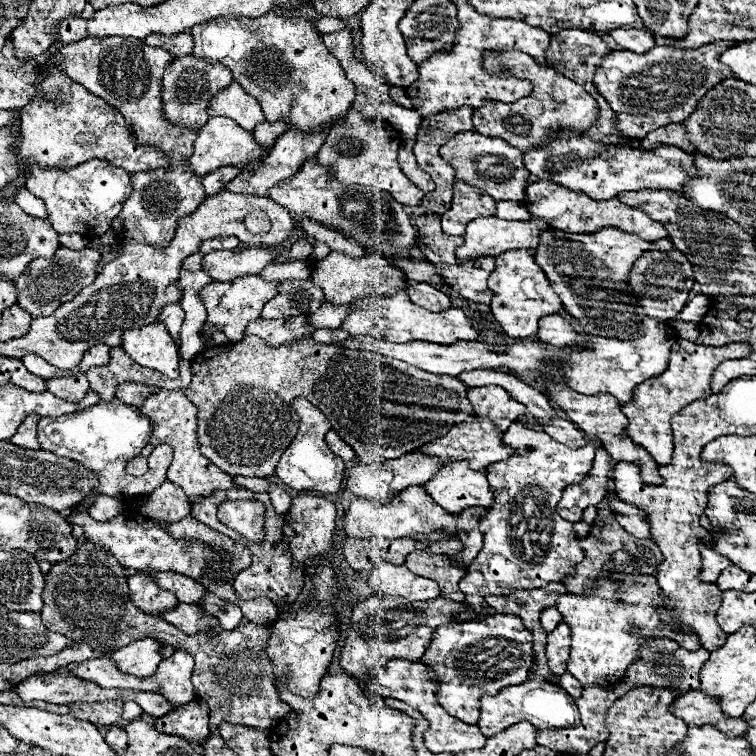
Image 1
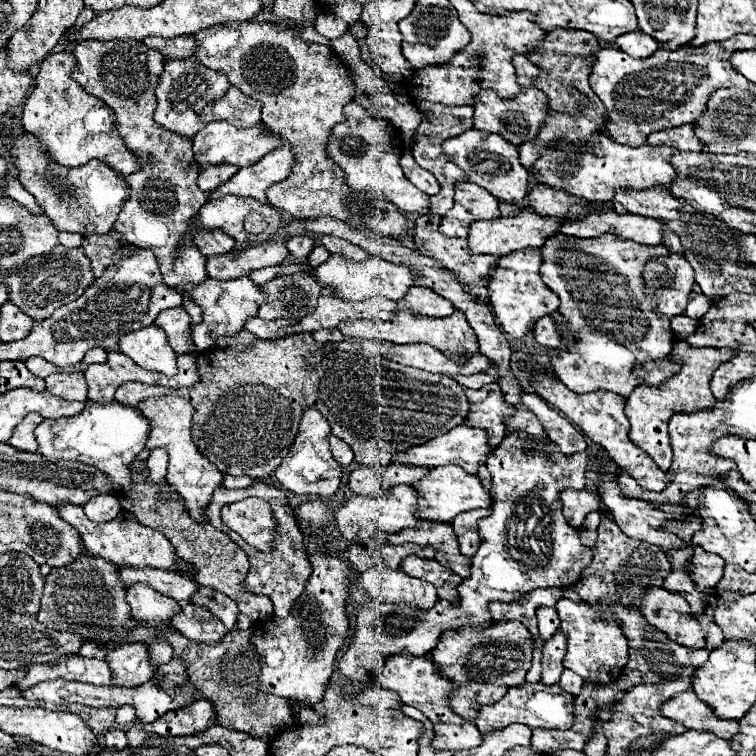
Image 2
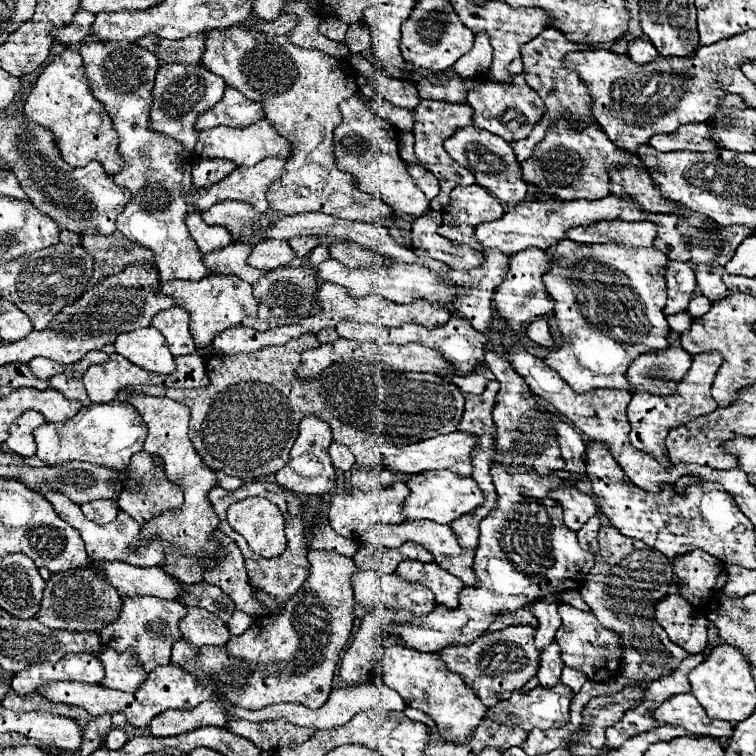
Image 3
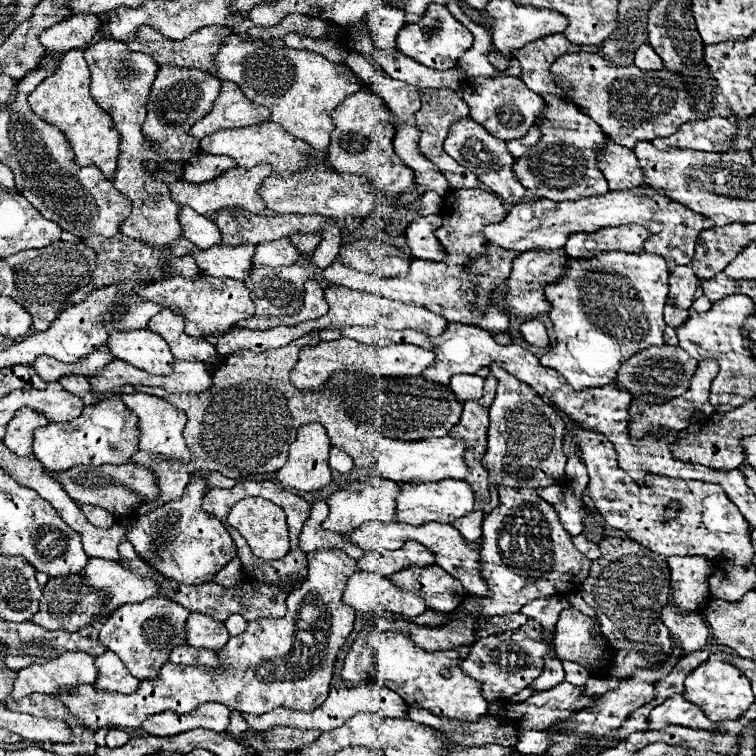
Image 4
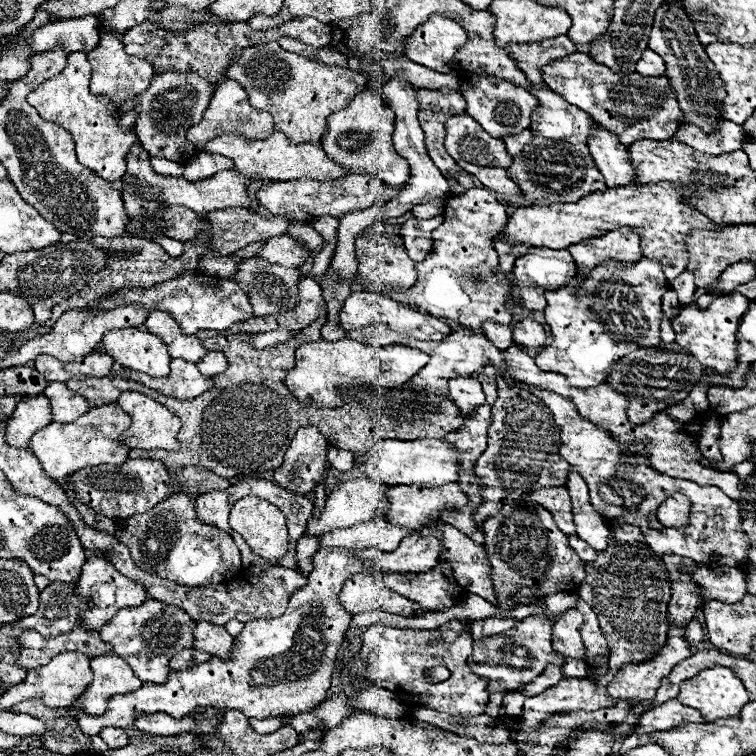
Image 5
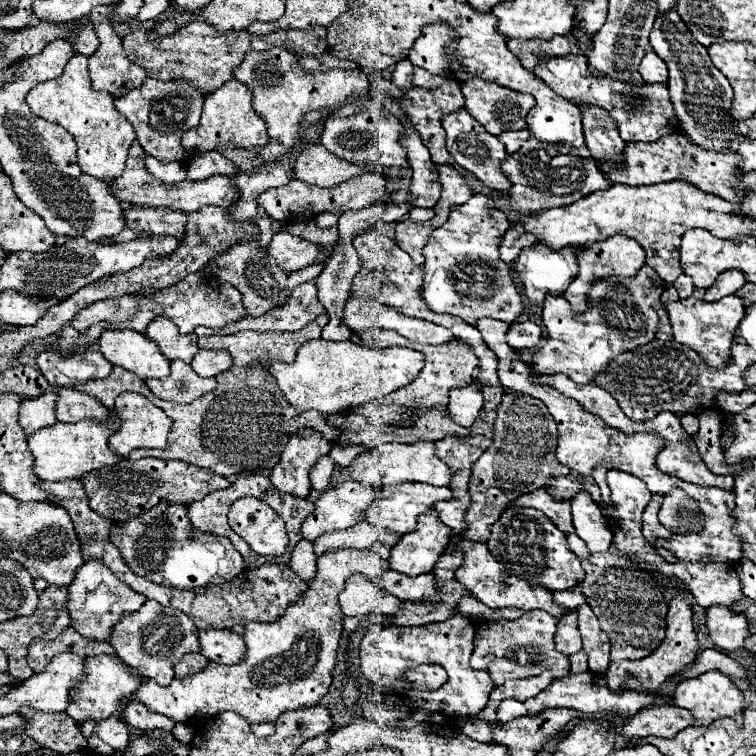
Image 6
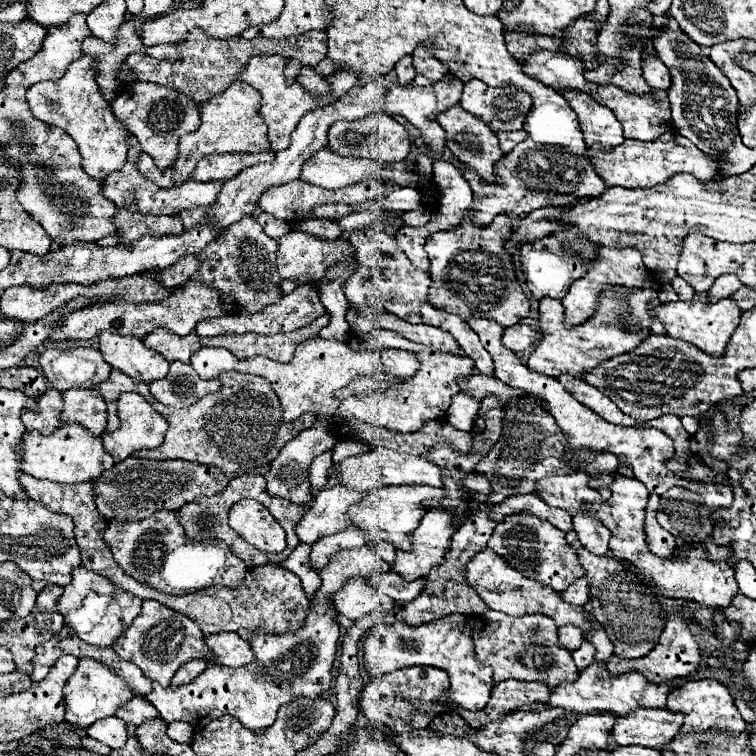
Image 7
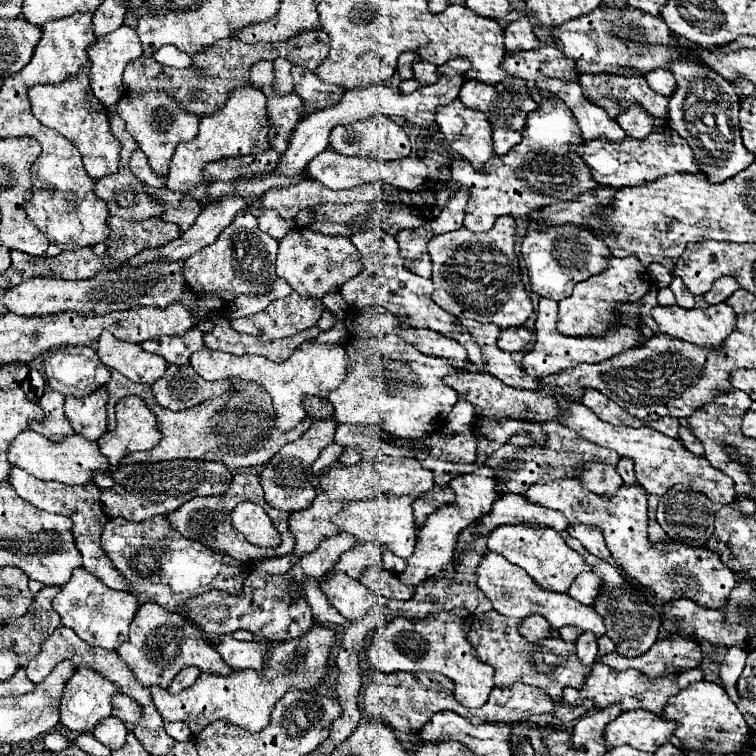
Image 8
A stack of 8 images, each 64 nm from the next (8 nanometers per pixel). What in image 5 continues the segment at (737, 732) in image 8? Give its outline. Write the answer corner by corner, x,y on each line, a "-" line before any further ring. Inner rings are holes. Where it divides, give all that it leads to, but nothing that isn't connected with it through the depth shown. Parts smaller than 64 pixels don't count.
712,666
702,670
694,678
688,678
686,682
680,684
678,698
686,706
700,710
700,714
704,714
704,722
712,722
718,718
738,718
742,706
750,702
744,682
738,676
734,676
734,672
726,666

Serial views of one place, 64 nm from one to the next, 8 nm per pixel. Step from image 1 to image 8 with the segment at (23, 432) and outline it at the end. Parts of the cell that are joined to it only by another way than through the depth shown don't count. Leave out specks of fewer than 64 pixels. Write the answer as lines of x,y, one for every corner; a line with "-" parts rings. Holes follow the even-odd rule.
46,390
44,396
40,398
40,408
44,410
44,420
42,422
32,422
30,430
36,430
42,436
54,436
54,434
72,434
72,426
66,420
64,414
64,396
54,390

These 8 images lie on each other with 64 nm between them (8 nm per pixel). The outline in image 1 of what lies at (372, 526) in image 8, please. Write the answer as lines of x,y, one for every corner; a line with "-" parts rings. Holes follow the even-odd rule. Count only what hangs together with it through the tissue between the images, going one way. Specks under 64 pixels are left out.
468,460
444,464
444,470
440,470
432,482
426,482
424,490
428,490
448,514
460,514
474,506
490,508
496,500
488,482
488,472
472,470

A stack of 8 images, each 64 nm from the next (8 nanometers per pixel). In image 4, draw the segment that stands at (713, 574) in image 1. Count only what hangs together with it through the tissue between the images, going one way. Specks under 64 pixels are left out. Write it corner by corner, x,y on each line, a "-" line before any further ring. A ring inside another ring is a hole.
672,556
668,558
672,574
672,602
678,610
694,612
710,596
708,578
714,572
714,562
704,556

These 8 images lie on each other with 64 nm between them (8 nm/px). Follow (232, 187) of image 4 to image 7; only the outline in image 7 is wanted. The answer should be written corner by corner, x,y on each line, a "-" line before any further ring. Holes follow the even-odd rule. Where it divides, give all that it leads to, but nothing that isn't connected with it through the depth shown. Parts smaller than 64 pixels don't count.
132,136
128,138
128,160
124,164
124,168
116,174
110,174
108,178
102,180
104,184
104,190
102,194
108,196
116,208
128,208
128,210
140,210
142,214
178,214
182,210
190,210
194,206
210,206
218,200
218,194
222,190
222,180
212,180
212,182
184,182
182,186
176,186
176,188
168,188
168,190
162,190
158,188
154,182
150,182
148,178
144,178
138,168
136,168
136,162
142,154
142,148
138,144
138,140

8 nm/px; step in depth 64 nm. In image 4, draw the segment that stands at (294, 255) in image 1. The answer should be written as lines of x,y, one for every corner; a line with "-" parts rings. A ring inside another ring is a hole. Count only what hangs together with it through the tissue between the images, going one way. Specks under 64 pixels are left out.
296,234
296,238
292,238
292,244
300,254
310,254
312,250
316,250
320,240
322,236
316,236
316,234

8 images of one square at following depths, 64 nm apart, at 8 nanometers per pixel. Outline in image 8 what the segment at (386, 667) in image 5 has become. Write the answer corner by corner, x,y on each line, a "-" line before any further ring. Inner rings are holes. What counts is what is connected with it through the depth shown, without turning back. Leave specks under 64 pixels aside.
468,610
438,612
426,620
394,618
374,630
368,660
378,672
440,672
454,682
454,698
462,706
480,708
488,702
488,696
494,690
494,668
474,656
474,648
466,640
470,622
472,618

